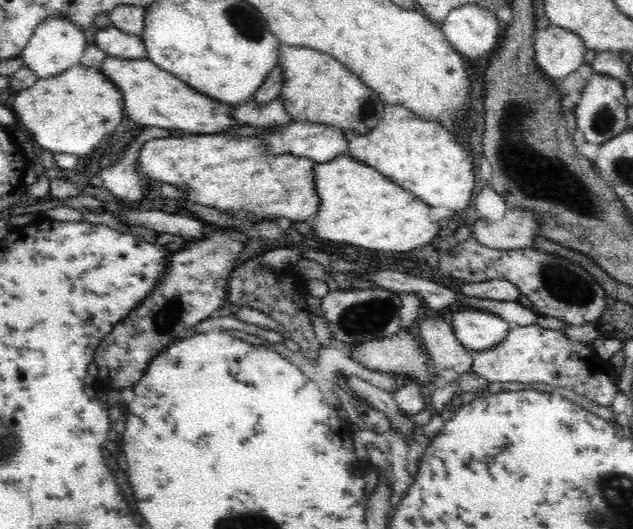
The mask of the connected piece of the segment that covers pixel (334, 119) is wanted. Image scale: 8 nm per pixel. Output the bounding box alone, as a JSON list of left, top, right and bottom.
[277,44,387,134]

